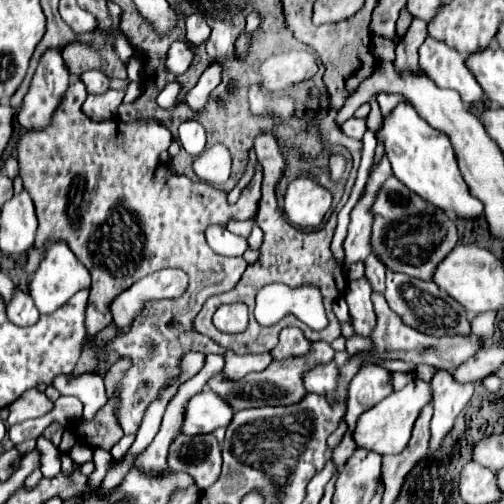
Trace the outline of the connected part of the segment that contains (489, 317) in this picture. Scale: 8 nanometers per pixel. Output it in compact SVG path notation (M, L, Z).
M496 312L478 314L478 316L472 320L472 332L474 332L474 334L484 334L486 338L490 338L492 332L494 332L494 320L496 320Z

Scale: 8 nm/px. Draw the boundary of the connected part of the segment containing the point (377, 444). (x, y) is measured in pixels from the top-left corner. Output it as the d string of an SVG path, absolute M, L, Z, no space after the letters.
M414 378L408 386L404 386L404 390L392 392L388 398L384 398L380 404L376 404L374 408L366 410L354 430L354 440L360 448L378 452L382 456L386 454L400 454L404 450L404 446L410 440L412 434L412 426L416 422L416 418L420 416L420 410L432 402L432 384Z

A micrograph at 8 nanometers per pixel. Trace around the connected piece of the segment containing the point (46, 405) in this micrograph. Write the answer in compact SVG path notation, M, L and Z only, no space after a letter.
M32 388L28 392L24 392L18 402L10 404L10 416L8 416L8 424L18 424L30 418L38 418L46 412L52 410L52 402L46 398L44 392Z

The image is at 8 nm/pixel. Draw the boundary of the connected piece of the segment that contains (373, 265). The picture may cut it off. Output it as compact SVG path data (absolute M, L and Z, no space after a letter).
M370 254L366 258L366 278L370 282L370 288L372 290L380 290L380 294L384 294L384 290L386 290L386 286L384 286L384 274L386 274L384 264L374 254Z

